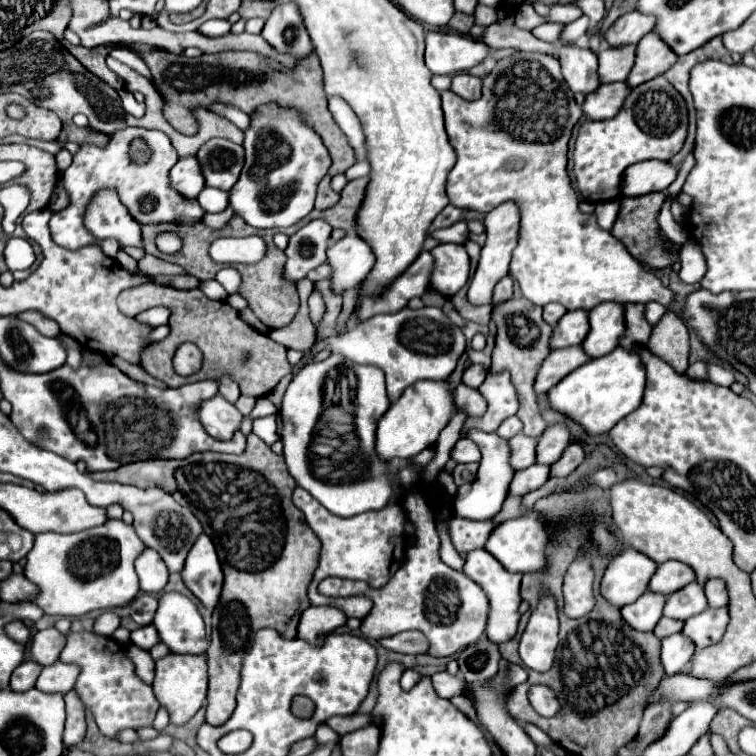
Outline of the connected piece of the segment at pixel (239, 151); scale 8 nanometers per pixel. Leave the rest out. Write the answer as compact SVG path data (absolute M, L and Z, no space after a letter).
M211 138L199 148L197 158L207 186L229 192L243 168L243 146L225 138Z

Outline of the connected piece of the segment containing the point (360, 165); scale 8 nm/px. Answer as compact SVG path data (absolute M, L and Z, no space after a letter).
M363 160L363 162L355 162L347 172L345 172L345 176L347 176L347 180L351 180L351 178L357 178L357 176L367 176L369 174L369 162L367 160Z

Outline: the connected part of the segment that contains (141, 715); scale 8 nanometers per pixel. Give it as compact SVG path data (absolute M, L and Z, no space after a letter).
M71 632L67 634L67 646L61 652L63 662L75 662L81 666L81 674L75 682L75 690L83 698L87 710L93 712L95 722L103 736L117 738L125 728L145 728L153 726L159 702L153 688L147 686L137 674L133 660L125 654L125 648L113 638L101 636L97 632Z

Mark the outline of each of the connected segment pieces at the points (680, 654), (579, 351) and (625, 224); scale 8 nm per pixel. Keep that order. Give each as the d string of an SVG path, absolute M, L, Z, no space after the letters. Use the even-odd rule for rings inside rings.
M683 632L671 634L667 638L663 638L663 648L661 648L661 662L665 668L667 676L673 676L677 672L681 672L691 656L695 652L695 644L691 638L687 638Z
M581 346L553 350L545 358L545 362L539 370L539 378L535 380L535 388L539 390L539 394L545 394L555 384L559 384L559 380L563 380L569 372L573 372L575 368L587 364L589 360L591 360L591 356L587 356Z
M651 192L651 194L643 194L643 196L627 196L627 198L621 198L619 204L621 204L621 210L619 210L619 216L615 220L615 226L611 230L611 234L615 238L619 238L625 248L639 260L643 262L645 266L649 268L665 268L665 266L671 266L673 262L677 262L677 256L673 252L669 252L661 240L661 232L659 232L659 224L657 224L657 216L659 216L659 210L661 210L661 204L665 202L665 196L663 192Z

